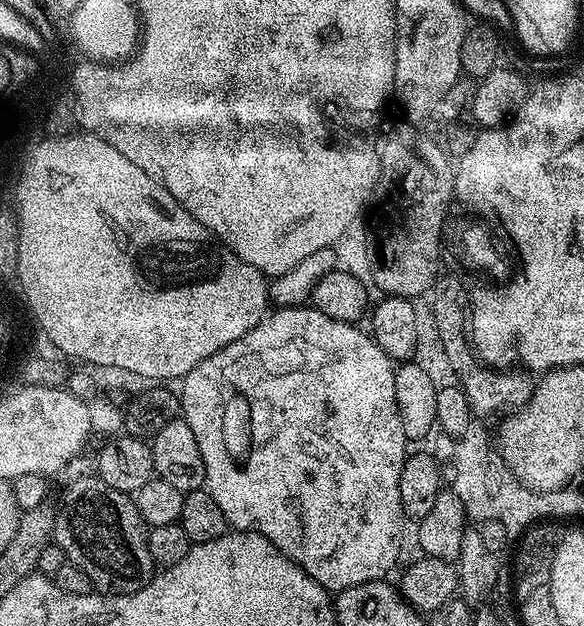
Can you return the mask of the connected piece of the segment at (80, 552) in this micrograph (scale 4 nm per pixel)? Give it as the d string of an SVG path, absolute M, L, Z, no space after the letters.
M99 475L84 476L76 480L64 492L60 500L60 508L55 509L56 531L54 542L64 551L64 559L69 564L78 566L86 578L90 578L93 589L101 594L113 596L125 596L136 592L154 575L152 555L148 549L148 534L144 520L138 514L136 501L127 492L119 492L106 482L101 480Z

